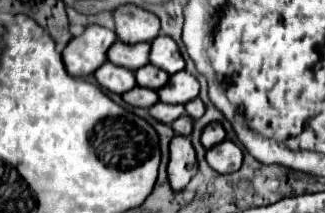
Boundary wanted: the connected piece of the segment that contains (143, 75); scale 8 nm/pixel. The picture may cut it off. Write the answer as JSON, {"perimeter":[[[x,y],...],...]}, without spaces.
{"perimeter":[[[145,65],[145,67],[135,71],[135,79],[137,79],[139,87],[147,87],[147,89],[157,91],[159,87],[163,87],[167,83],[169,75],[163,69],[155,67],[155,65]]]}

